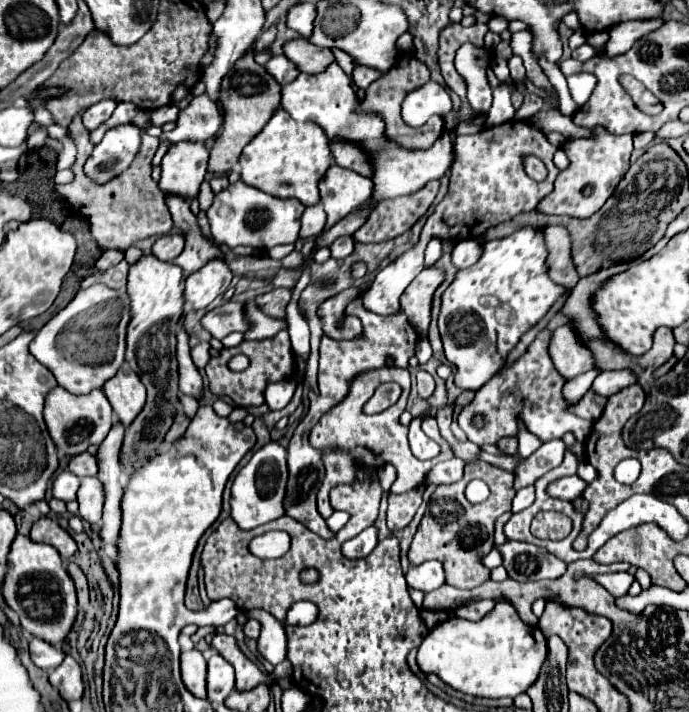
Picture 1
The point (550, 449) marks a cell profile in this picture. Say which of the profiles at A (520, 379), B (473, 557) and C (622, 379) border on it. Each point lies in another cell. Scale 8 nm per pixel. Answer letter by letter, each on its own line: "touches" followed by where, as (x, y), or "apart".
A: touches (551, 440)
B: touches (513, 482)
C: apart

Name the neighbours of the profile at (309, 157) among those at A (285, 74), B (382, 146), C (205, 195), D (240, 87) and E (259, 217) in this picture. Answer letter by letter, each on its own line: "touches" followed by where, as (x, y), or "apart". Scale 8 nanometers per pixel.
A: apart
B: touches (306, 122)
C: apart
D: touches (255, 136)
E: touches (273, 194)

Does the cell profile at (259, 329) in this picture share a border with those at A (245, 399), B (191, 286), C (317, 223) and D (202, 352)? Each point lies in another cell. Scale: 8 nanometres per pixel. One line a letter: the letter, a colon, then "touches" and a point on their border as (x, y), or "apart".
A: touches (266, 337)
B: apart
C: apart
D: apart

